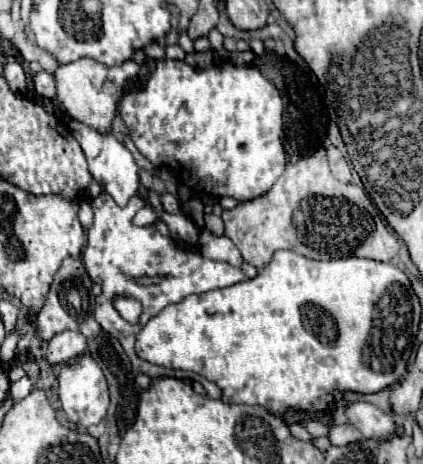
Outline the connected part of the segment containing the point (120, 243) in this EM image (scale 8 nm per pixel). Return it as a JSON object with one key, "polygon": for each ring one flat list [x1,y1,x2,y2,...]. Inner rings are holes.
{"polygon":[[101,193,91,201,95,221,87,229,87,245,85,245,81,257,83,257,83,263,85,263,89,277,95,283,99,283,103,289,103,295,97,297,95,319,103,327,103,331,107,331,115,339,119,339,119,343,123,345,125,353,131,359,135,373,145,373,149,377,169,375,169,377,177,377,177,379,199,381,207,389,209,397,219,399,221,389,213,381,209,381,209,379,205,379,193,371,173,371,173,369,165,369,159,365,151,365,151,363,147,363,135,355,133,343,135,343,135,335,145,327,145,323,151,317,155,317,161,309,165,309,167,305,179,303,187,295,193,295,193,293,207,293,213,289,223,289,223,287,247,281,247,277,239,267,233,267,233,265,223,263,223,261,207,259,199,251,189,249,189,247,187,249,177,247,177,243,171,237,161,235,155,229,155,225,147,225,147,227,133,225,133,217,145,205,145,199,135,197,133,201,135,203,127,205,127,207,117,207,117,203,113,201,113,197,109,193],[115,295,131,295,143,303,143,313,141,313,141,319,137,325,127,323,113,309,111,297,115,297]]}

